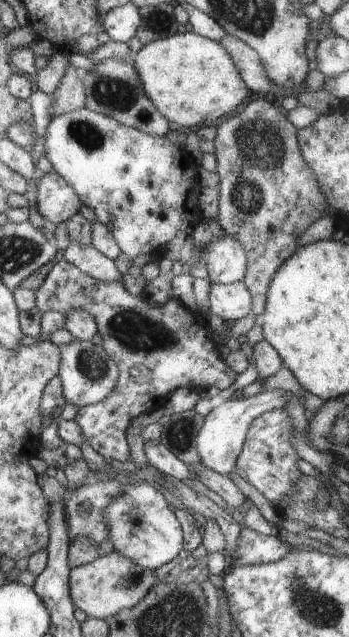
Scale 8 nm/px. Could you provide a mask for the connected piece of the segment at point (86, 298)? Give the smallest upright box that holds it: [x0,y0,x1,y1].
[36,259,238,464]

